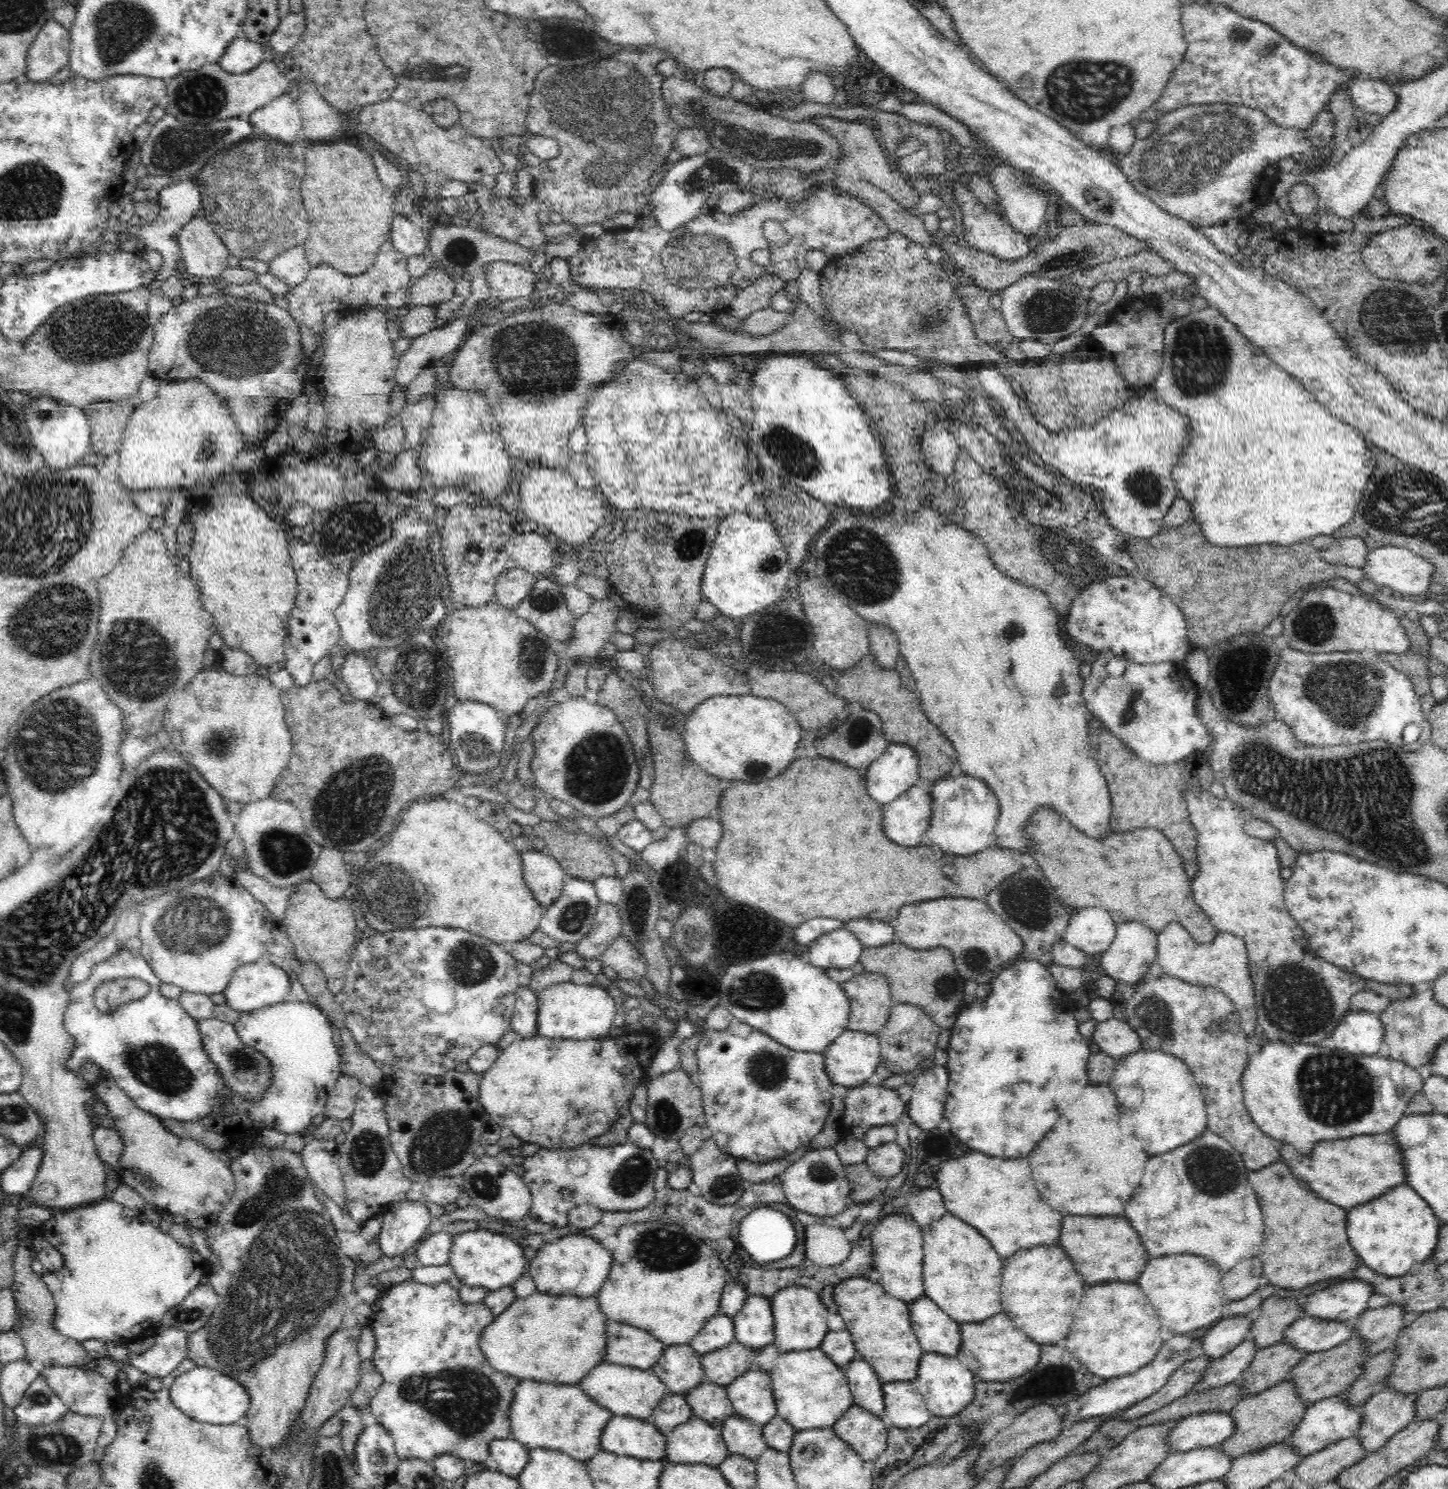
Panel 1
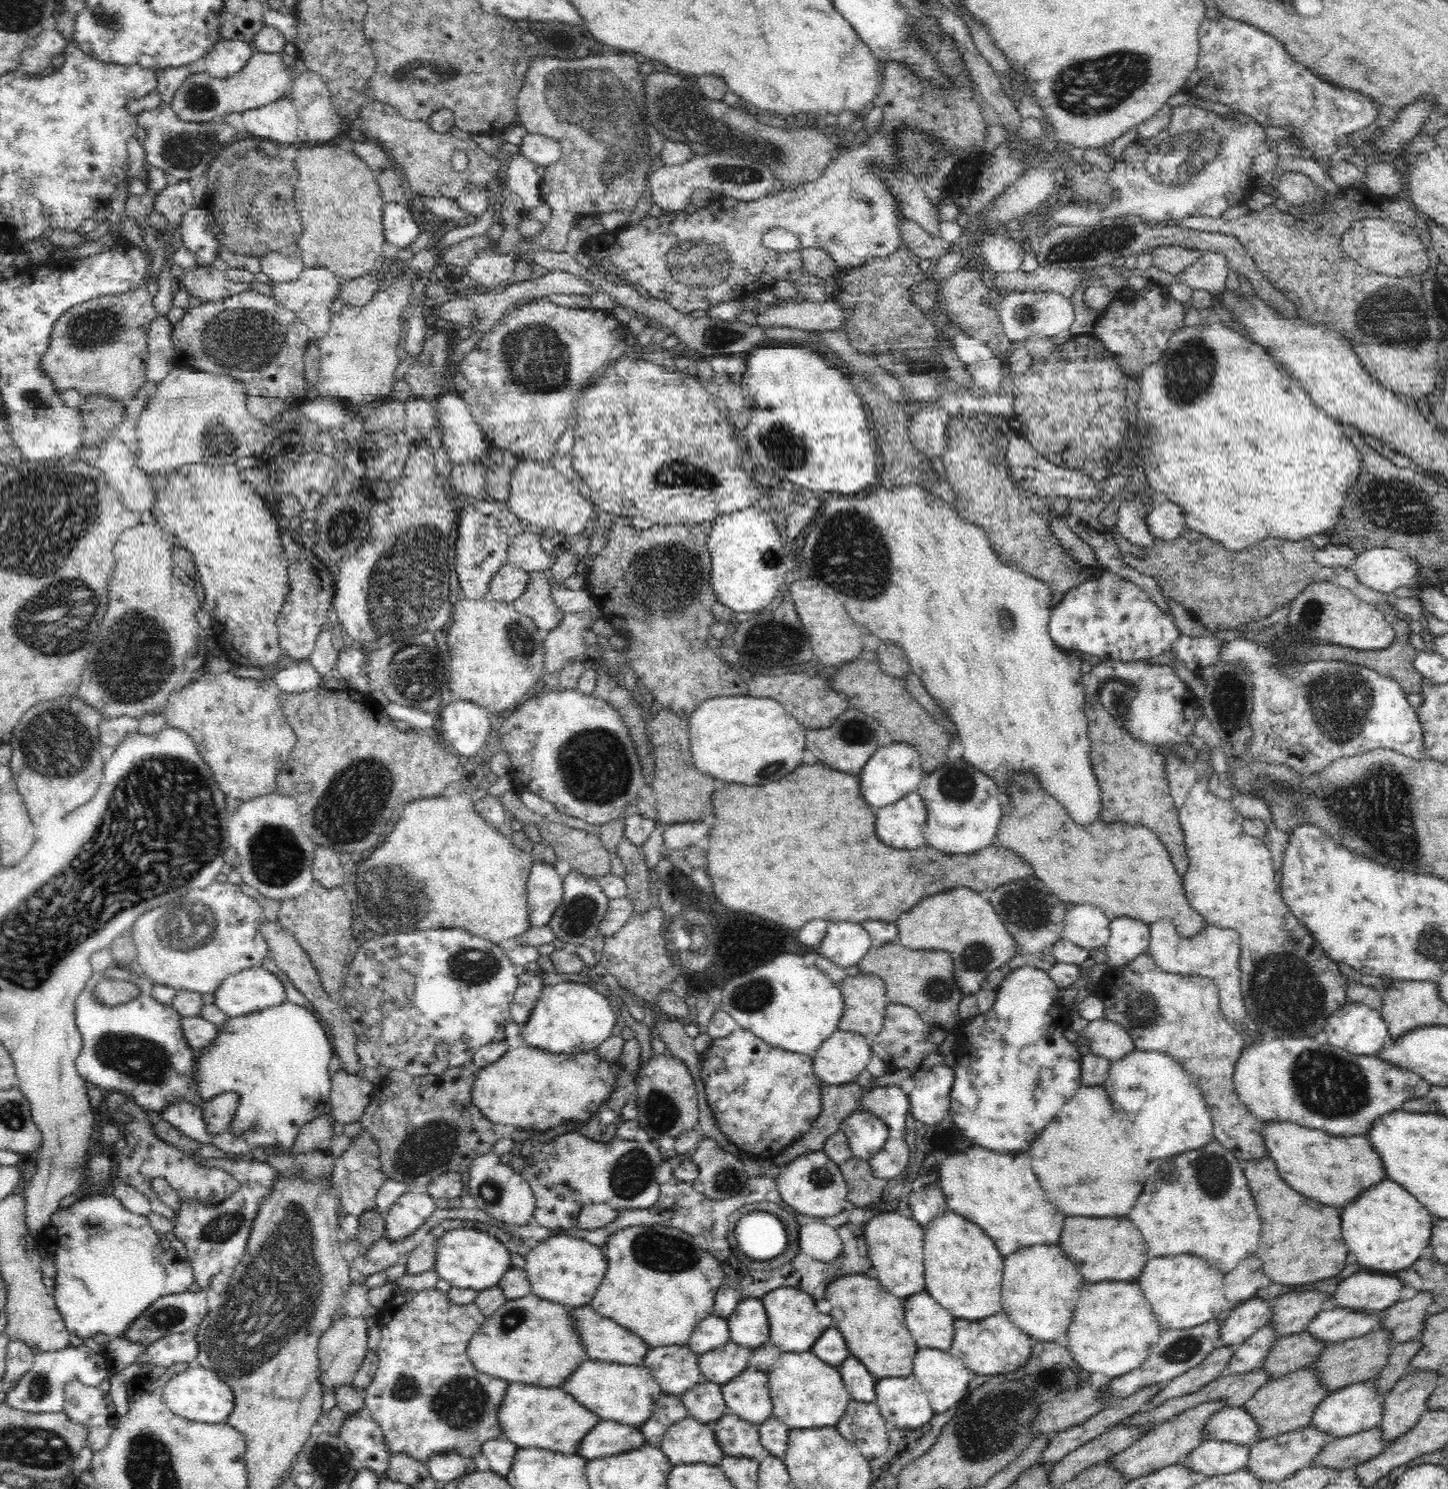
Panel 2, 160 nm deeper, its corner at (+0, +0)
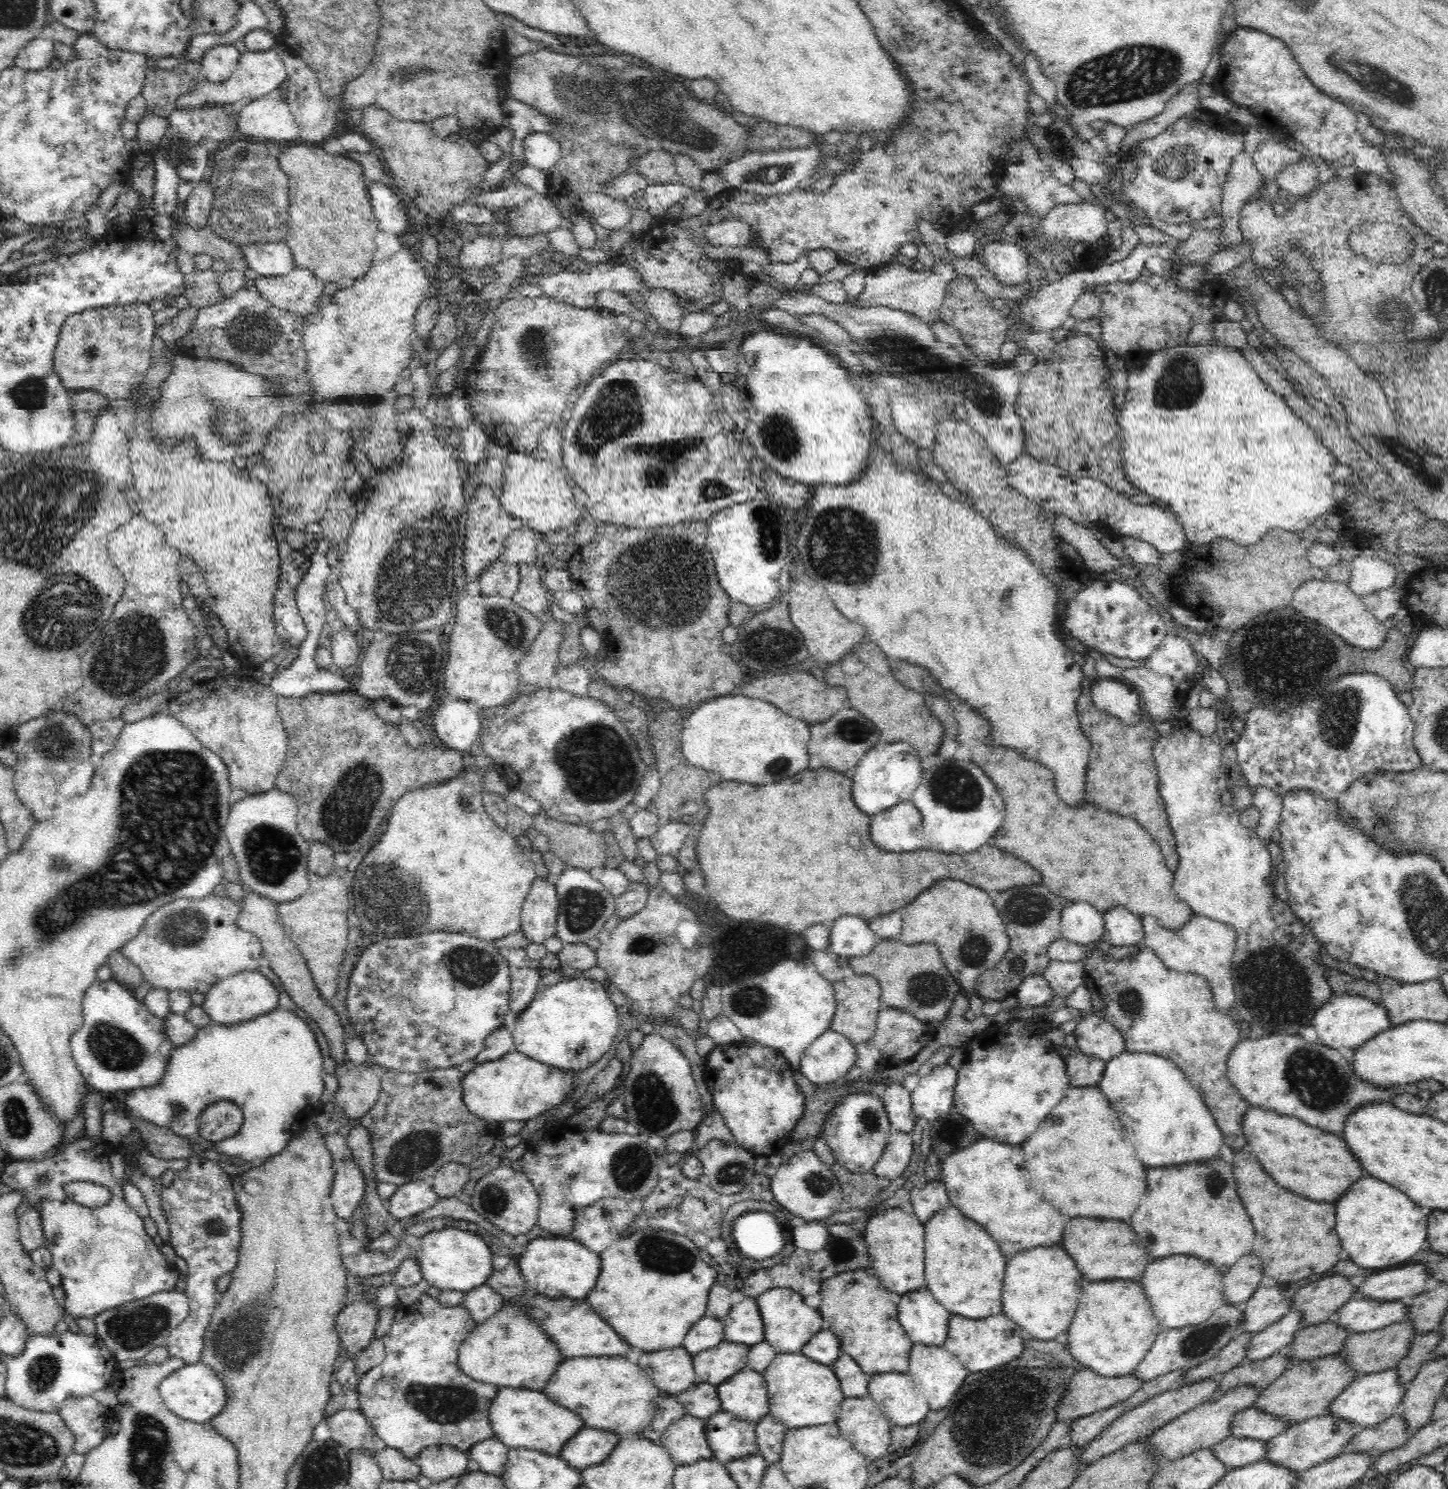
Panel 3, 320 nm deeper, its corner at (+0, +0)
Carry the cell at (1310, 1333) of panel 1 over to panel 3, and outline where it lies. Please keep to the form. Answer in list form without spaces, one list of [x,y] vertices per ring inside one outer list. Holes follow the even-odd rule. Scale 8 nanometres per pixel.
[[[1355,1293],[1333,1317],[1350,1333],[1370,1332],[1402,1321],[1407,1304],[1400,1300],[1376,1300]]]

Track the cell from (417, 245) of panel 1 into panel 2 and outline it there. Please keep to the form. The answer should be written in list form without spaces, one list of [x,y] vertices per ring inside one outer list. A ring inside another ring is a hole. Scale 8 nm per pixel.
[[[388,202],[382,214],[386,242],[398,248],[408,248],[422,231],[422,223],[408,206],[396,202]]]

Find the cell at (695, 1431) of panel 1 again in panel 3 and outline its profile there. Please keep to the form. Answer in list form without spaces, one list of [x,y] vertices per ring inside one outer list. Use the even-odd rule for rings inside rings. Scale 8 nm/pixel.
[[[685,1415],[661,1436],[661,1444],[677,1465],[714,1458],[706,1434],[706,1421]]]

